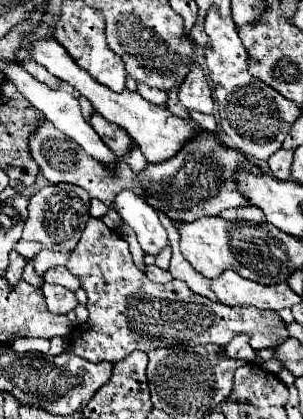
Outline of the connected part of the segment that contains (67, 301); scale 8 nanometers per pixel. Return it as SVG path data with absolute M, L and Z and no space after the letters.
M44 283L42 291L44 291L44 299L46 299L46 305L48 305L48 311L54 313L54 315L66 315L68 311L74 311L78 307L76 295L66 291L64 287Z

